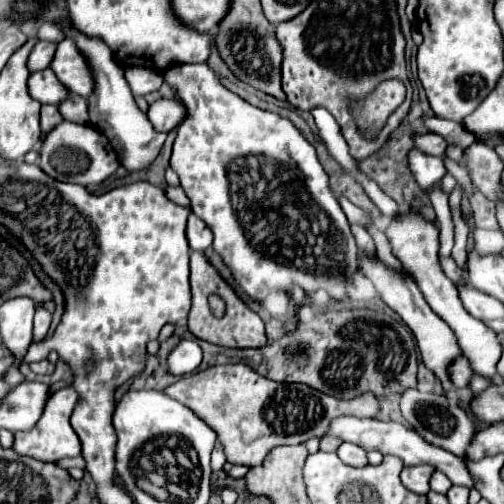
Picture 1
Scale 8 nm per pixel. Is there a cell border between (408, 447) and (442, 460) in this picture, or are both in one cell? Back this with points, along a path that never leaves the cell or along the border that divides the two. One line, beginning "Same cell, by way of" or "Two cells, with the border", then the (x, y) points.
Same cell, by way of (425, 453)

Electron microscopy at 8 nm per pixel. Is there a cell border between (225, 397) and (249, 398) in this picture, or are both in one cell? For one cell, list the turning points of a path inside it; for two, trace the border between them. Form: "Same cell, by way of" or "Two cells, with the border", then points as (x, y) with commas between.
Same cell, by way of (235, 401)

